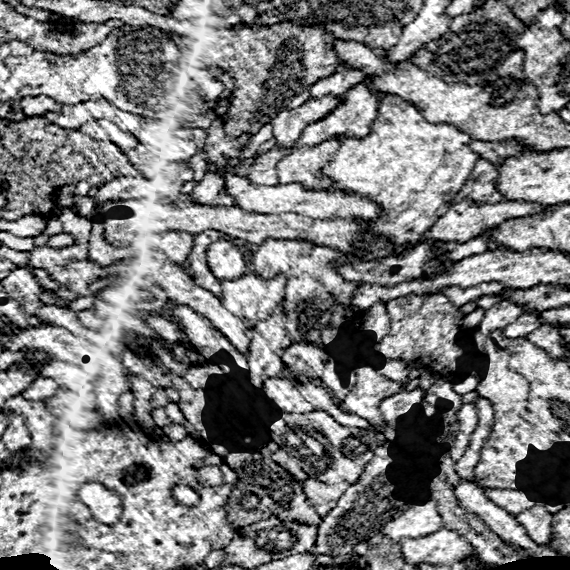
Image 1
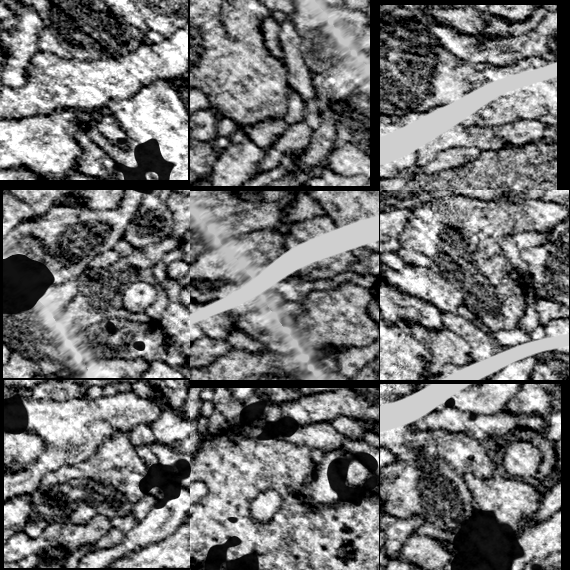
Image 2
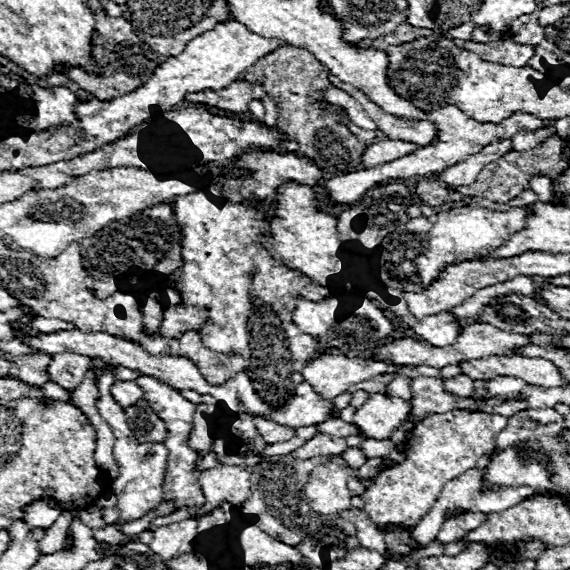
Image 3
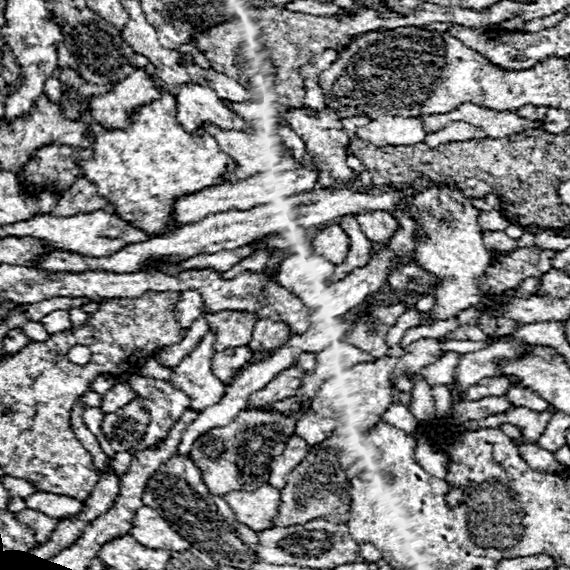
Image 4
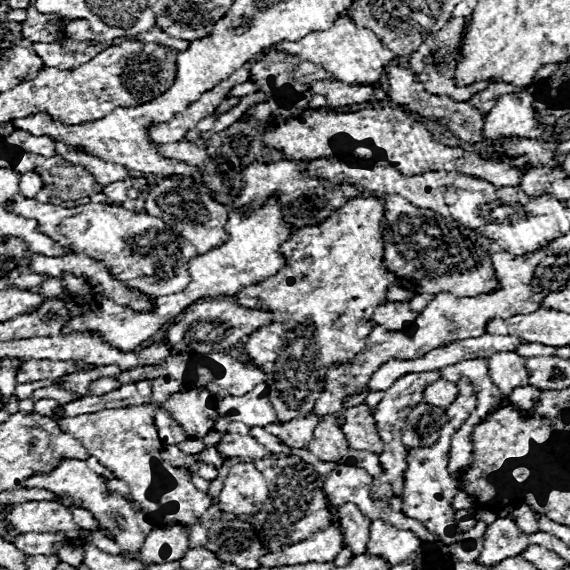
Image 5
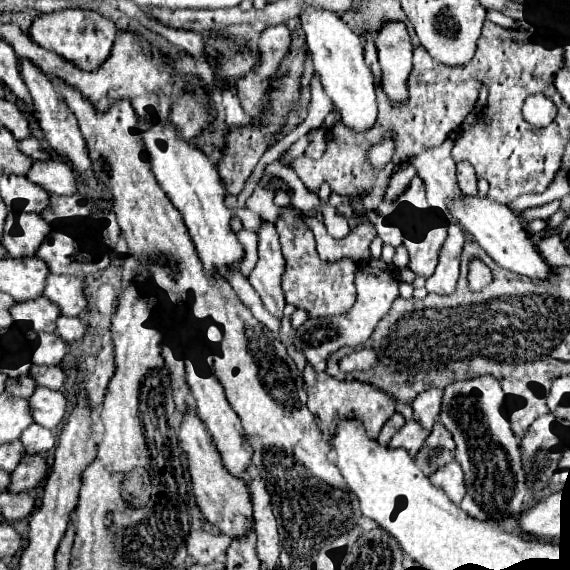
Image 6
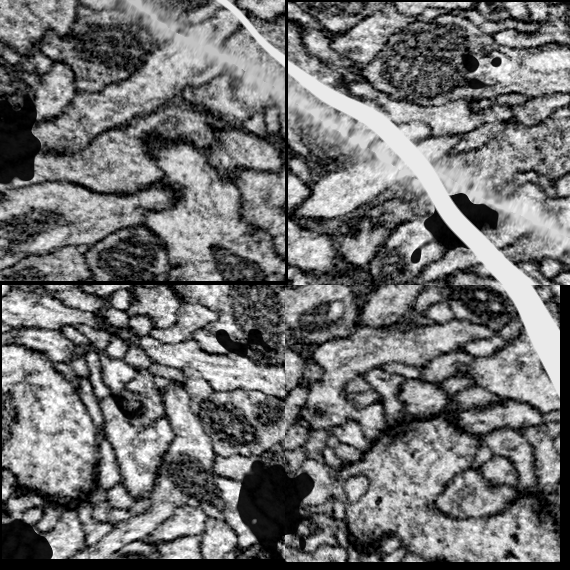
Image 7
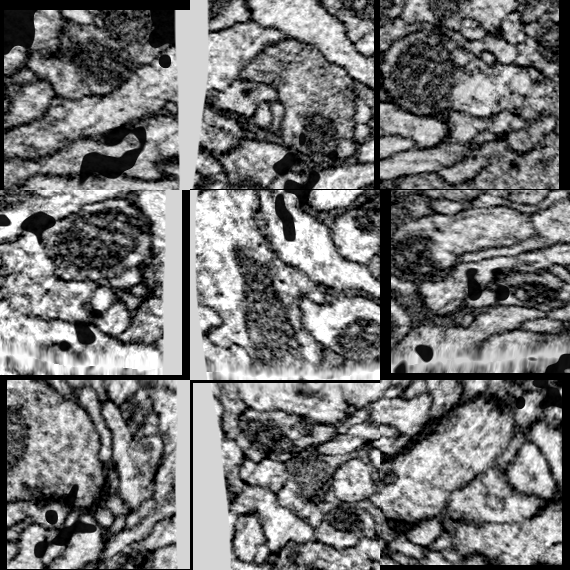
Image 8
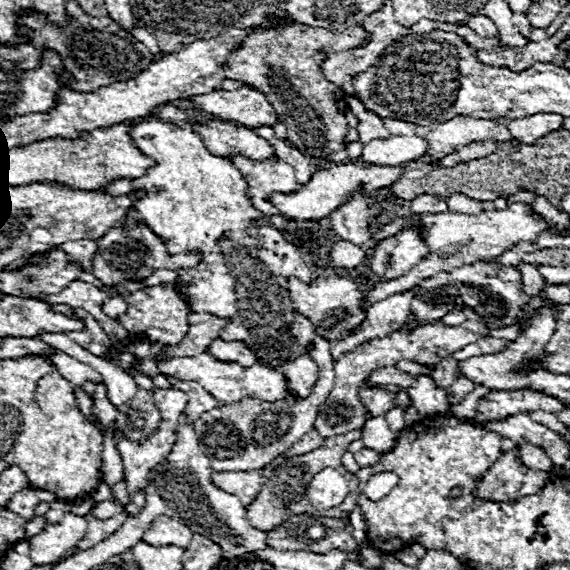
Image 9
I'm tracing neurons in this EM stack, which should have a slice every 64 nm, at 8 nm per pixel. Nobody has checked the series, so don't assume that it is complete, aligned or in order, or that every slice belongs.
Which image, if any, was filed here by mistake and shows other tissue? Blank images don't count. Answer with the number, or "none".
6

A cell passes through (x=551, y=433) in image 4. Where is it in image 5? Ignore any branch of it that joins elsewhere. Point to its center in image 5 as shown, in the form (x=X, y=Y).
(x=124, y=522)

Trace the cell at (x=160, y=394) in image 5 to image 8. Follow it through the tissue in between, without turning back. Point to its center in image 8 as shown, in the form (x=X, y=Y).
(x=418, y=387)

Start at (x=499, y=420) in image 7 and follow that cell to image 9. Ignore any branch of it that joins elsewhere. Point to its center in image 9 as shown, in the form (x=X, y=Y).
(x=499, y=406)

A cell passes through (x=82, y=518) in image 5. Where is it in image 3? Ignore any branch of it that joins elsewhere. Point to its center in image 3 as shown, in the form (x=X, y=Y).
(x=455, y=529)

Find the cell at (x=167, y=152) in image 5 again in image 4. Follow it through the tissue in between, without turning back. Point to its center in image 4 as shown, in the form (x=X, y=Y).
(x=388, y=131)

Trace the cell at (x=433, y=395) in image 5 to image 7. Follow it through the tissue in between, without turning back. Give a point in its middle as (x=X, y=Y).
(x=117, y=375)

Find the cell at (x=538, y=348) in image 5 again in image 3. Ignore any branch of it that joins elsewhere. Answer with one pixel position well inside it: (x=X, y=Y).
(x=16, y=347)

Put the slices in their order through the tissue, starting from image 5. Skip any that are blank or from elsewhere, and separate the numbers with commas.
5, 3, 8, 7, 9, 2, 1, 4

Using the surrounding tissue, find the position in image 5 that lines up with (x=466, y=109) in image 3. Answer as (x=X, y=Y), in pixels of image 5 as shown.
(x=103, y=109)

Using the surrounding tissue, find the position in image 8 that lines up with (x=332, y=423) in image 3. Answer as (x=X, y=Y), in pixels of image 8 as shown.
(x=363, y=426)

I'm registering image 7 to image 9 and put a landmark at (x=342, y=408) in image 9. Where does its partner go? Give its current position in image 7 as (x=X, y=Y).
(x=321, y=404)

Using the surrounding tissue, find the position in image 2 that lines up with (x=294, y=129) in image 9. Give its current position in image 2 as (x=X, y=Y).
(x=476, y=308)

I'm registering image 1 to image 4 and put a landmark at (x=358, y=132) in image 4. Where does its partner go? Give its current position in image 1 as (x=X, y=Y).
(x=191, y=147)

